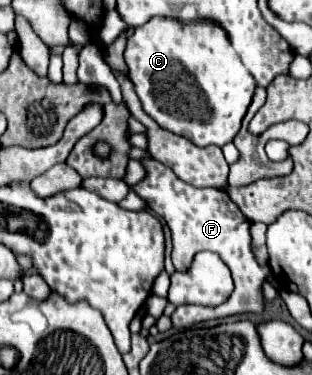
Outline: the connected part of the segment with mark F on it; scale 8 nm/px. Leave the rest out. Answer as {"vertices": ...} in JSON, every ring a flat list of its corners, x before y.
{"vertices":[[146,157,140,163,146,169,146,177,132,189,136,191,138,197,146,201,146,205,156,215,160,215,168,223,172,231,172,263,176,271,186,271,192,263,192,257,198,251,214,251,230,267,234,279,234,291,226,303,222,303,220,307,180,305,172,313,172,325,176,329,186,329,210,319,222,319,244,313,258,313,258,315,264,313,262,283,268,279,270,269,266,265,256,263,256,255,252,251,250,221,238,209,238,205,222,189,198,189,180,181,166,165,158,163,154,157]]}

